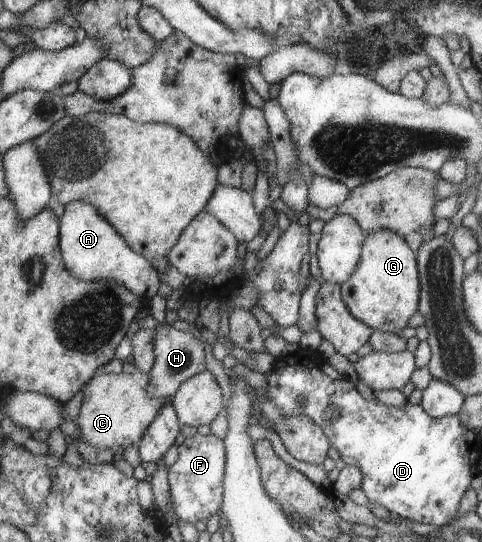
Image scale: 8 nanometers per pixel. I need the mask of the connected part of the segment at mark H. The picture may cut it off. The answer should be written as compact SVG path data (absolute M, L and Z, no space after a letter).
M160 325L155 330L153 344L155 347L155 364L147 372L151 381L147 393L152 399L172 399L173 394L176 394L178 387L185 380L206 370L204 346L191 333L179 331L171 325Z

